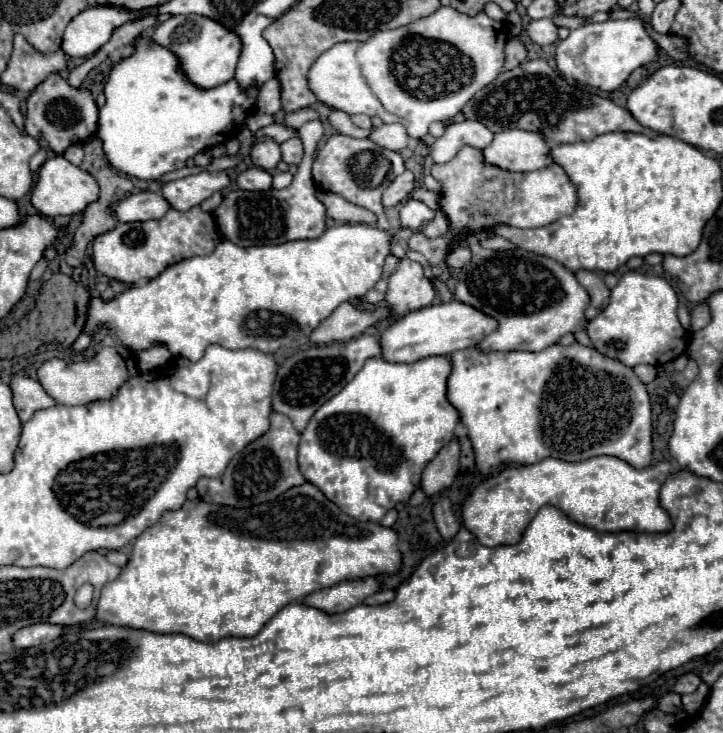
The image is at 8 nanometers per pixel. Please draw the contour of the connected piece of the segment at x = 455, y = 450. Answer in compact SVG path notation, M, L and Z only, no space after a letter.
M450 440L432 462L422 472L420 488L426 496L440 494L442 490L450 488L452 482L458 478L458 458L460 458L460 446L458 440Z

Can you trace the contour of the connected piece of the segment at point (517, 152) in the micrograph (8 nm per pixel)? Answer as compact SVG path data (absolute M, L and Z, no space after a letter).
M498 132L494 134L494 140L490 142L490 146L484 148L482 158L486 164L502 168L502 170L510 170L510 172L532 172L532 170L540 170L552 164L550 156L550 146L544 140L544 136L536 136L534 132Z

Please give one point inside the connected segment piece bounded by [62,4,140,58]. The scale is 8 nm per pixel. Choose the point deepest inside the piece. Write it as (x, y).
(88, 31)

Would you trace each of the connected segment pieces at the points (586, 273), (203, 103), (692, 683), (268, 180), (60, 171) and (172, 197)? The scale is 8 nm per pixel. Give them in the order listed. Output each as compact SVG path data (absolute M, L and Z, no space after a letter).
M578 270L576 280L584 286L584 290L590 296L590 304L588 304L584 316L588 320L592 320L592 316L596 316L596 312L600 312L600 308L604 308L604 300L608 300L610 290L606 288L602 276L596 272L590 272L590 270Z
M136 40L134 46L134 54L112 68L104 86L106 104L98 112L96 136L102 140L102 150L112 168L140 180L158 180L162 174L182 168L186 160L198 152L222 144L240 132L238 126L244 122L246 110L254 110L258 94L254 88L244 90L236 84L236 80L230 80L218 88L200 90L182 74L180 62L172 56L172 52L148 40Z
M690 672L690 674L684 674L682 678L678 678L672 690L674 690L676 694L692 694L692 692L700 686L700 682L702 682L702 680L700 680L700 676Z
M248 168L248 170L244 170L244 172L238 174L236 184L238 184L238 188L252 190L252 192L254 190L256 192L270 190L272 188L272 176L266 170L262 170L262 168Z
M52 156L38 170L38 180L36 186L32 188L30 202L40 214L54 218L54 216L72 216L84 212L84 208L92 200L96 200L96 196L98 196L96 180L92 180L88 172L80 172L80 168L70 164L64 156Z
M200 172L180 180L164 182L160 192L174 210L184 212L192 206L202 204L206 198L210 198L214 192L224 190L228 184L230 178L226 172Z

